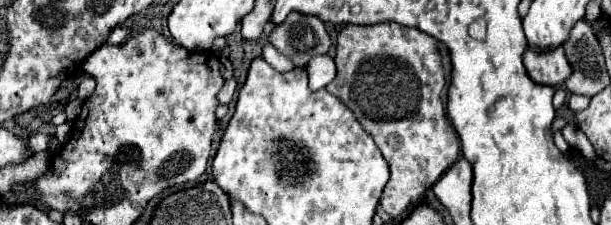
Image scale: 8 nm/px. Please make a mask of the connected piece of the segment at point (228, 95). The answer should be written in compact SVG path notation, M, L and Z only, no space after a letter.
M235 78L225 80L225 84L223 84L221 92L219 92L219 98L221 98L219 102L221 102L221 104L229 104L229 102L231 102L231 98L233 98L233 94L235 94L235 88L237 88Z

